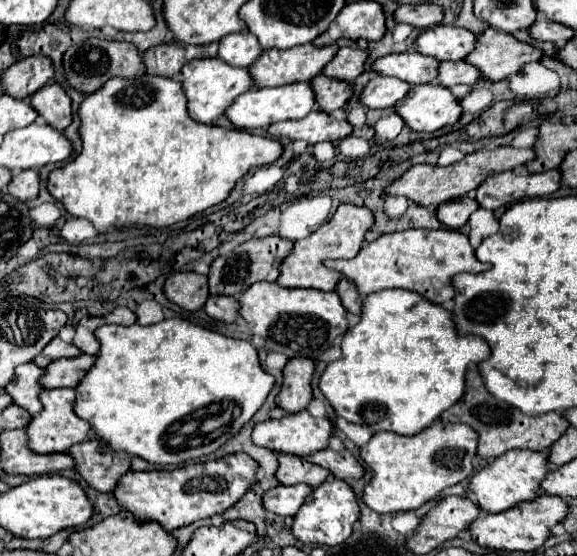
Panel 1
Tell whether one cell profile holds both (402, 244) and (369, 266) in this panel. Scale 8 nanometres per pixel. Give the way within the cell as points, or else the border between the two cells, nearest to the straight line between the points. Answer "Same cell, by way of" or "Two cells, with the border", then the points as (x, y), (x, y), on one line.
Same cell, by way of (394, 252)

